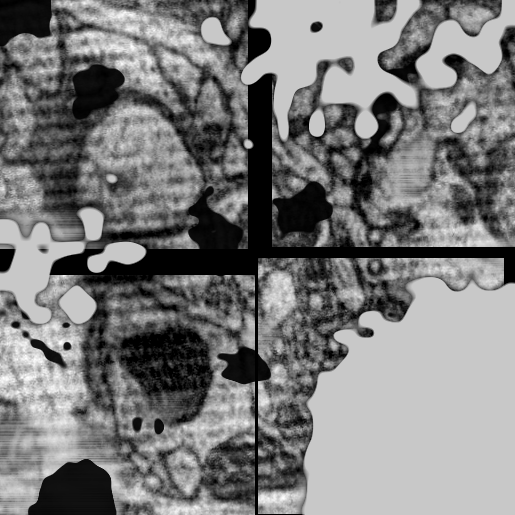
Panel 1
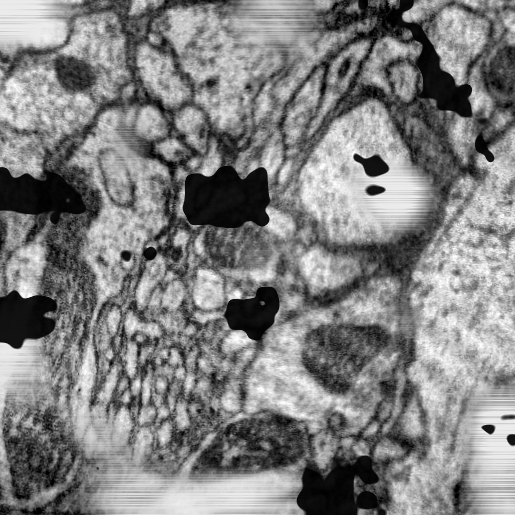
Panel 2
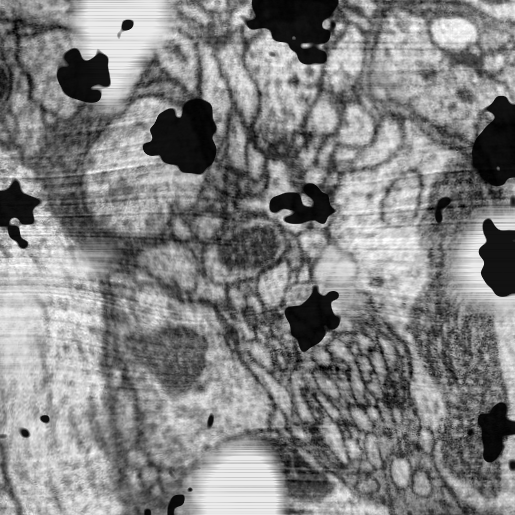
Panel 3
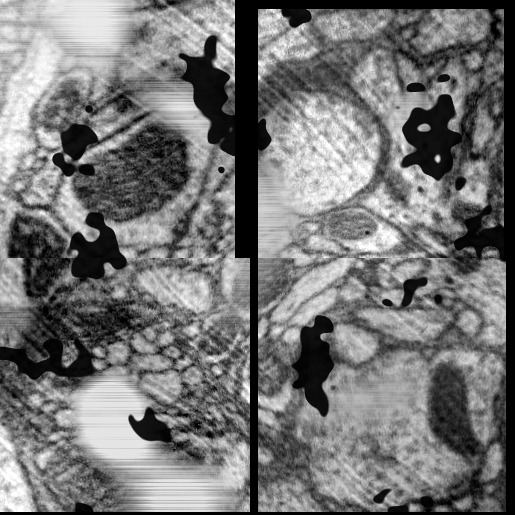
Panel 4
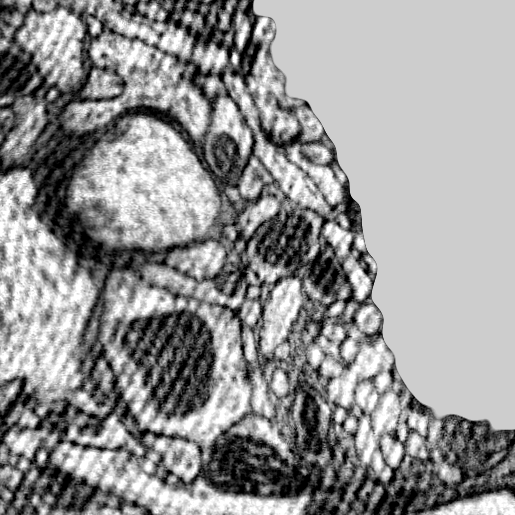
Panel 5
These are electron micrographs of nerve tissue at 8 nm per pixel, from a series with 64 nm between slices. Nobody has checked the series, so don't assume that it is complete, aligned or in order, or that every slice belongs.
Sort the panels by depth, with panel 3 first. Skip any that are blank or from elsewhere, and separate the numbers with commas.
3, 2, 1, 5, 4

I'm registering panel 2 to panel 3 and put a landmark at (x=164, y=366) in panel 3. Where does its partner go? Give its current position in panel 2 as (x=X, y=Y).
(x=349, y=357)

